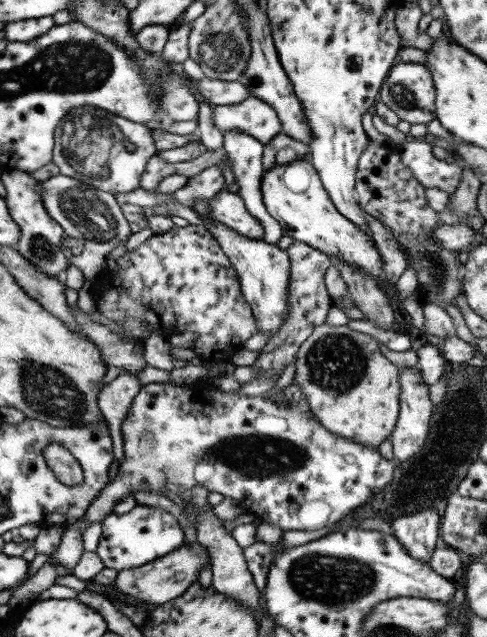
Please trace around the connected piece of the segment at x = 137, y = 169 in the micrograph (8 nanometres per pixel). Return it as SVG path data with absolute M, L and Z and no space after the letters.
M92 105L71 108L67 117L61 118L57 124L54 139L52 162L59 167L61 175L71 176L115 197L117 192L139 188L147 163L157 153L151 129L145 124L133 123Z

